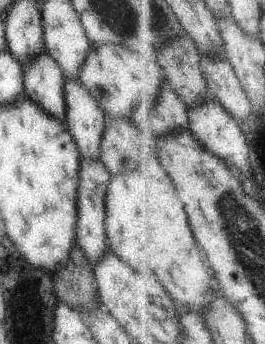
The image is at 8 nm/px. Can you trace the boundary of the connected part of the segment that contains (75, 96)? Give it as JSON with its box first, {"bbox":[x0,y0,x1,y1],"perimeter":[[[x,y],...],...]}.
{"bbox":[64,78,104,160],"perimeter":[[[79,78],[64,80],[64,124],[77,146],[81,158],[97,160],[104,111],[91,97]]]}

